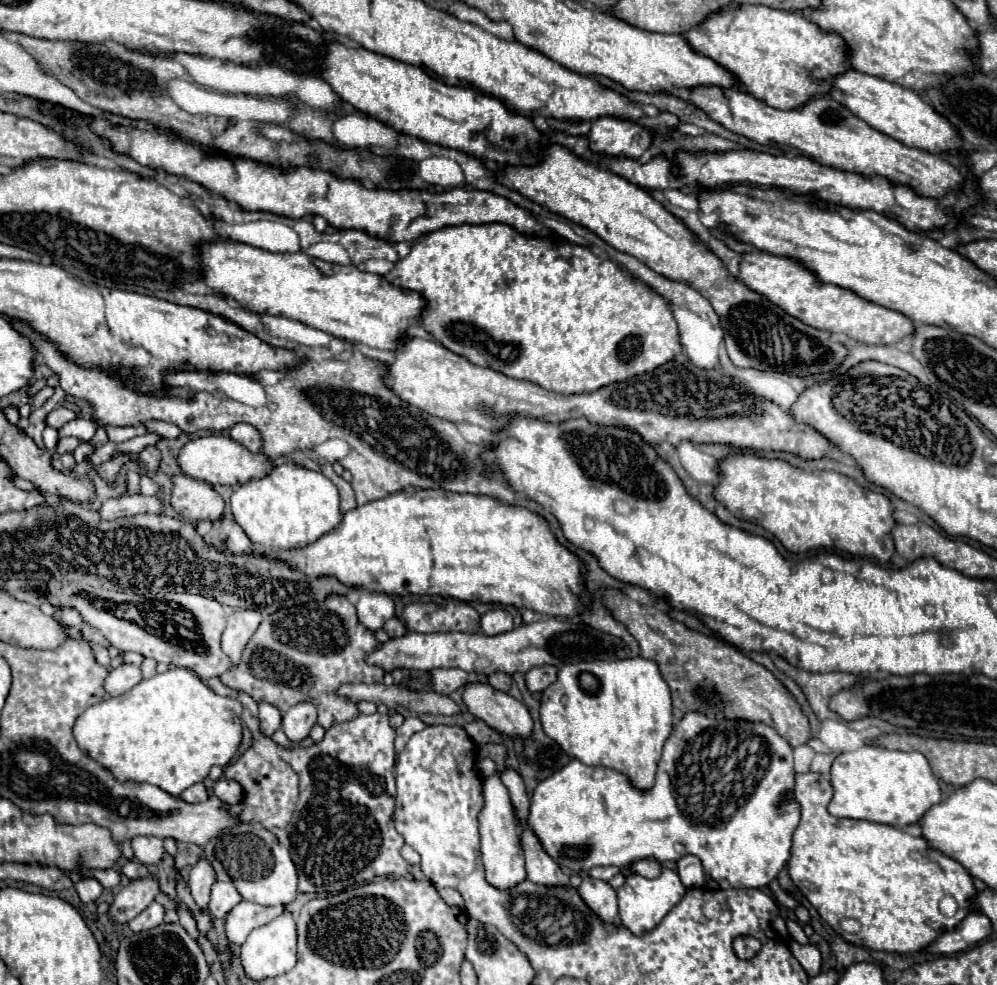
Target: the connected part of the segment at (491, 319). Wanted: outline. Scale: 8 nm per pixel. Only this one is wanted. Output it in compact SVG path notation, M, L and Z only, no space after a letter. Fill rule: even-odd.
M460 224L460 226L444 226L440 230L428 232L428 234L424 234L424 238L420 242L416 242L412 246L412 250L406 258L400 258L394 264L394 268L384 278L394 286L402 286L402 288L422 294L422 298L426 300L426 308L422 312L422 326L426 332L430 332L434 336L434 340L438 340L450 352L466 358L470 364L486 366L486 368L492 368L496 372L510 376L510 378L528 380L532 384L538 384L546 390L554 390L560 394L596 392L602 386L622 382L636 374L650 372L652 368L658 368L660 364L666 364L668 360L672 360L674 356L680 354L678 324L670 312L670 304L666 298L652 292L646 284L626 278L614 262L598 258L584 246L576 246L576 244L570 244L564 240L554 240L554 238L524 236L508 224L480 224L480 226Z

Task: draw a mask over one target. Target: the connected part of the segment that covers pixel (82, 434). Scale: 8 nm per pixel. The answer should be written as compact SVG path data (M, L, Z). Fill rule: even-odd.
M78 417L59 430L59 437L76 437L84 442L88 442L95 434L98 424L94 420Z

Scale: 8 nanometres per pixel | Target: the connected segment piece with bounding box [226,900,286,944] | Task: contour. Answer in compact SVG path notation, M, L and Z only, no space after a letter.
M242 900L240 904L236 904L236 908L232 908L232 912L226 918L226 936L234 944L244 944L246 936L254 928L272 922L284 910L284 906L262 906L256 902Z

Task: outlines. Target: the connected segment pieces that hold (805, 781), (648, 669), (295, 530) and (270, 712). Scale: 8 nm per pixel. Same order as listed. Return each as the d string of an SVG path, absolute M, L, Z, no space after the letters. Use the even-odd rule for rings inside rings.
M798 774L794 796L800 802L801 818L792 838L792 856L787 863L787 870L792 876L792 882L818 910L822 920L826 920L848 942L870 950L916 954L926 950L944 932L954 930L972 912L972 898L978 894L972 876L956 860L928 848L924 838L908 836L900 828L886 824L834 818L828 812L832 786L820 774ZM842 918L858 920L862 924L860 934L844 932L840 928Z
M642 656L624 658L624 660L596 660L596 662L576 662L558 666L558 680L552 682L540 700L540 722L546 732L568 756L578 758L580 762L592 766L600 764L606 768L616 768L630 776L636 788L650 788L656 776L656 764L660 760L660 752L668 732L672 732L672 700L668 684L664 682L658 664L654 660L646 660ZM590 672L598 680L598 688L584 690L580 686L578 674Z
M276 464L266 476L254 478L232 494L232 514L246 536L264 548L302 548L340 524L338 488L320 472L294 464Z
M262 702L260 704L260 728L266 736L272 736L272 732L276 732L282 724L282 714L276 706Z

